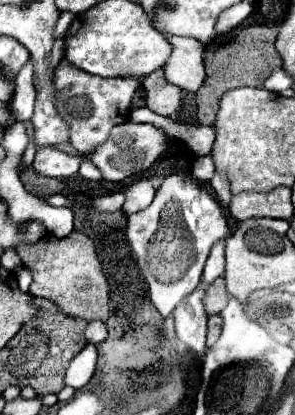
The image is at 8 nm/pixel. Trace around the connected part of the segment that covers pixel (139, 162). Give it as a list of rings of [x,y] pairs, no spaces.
[[[125,121],[119,123],[111,129],[111,135],[107,139],[105,145],[97,147],[93,153],[89,153],[89,159],[99,167],[101,175],[107,181],[123,181],[135,173],[141,173],[145,169],[149,169],[153,165],[153,161],[167,151],[169,147],[169,137],[155,125],[151,123],[133,123],[133,121]]]

